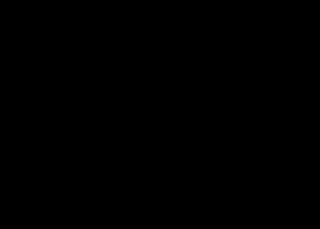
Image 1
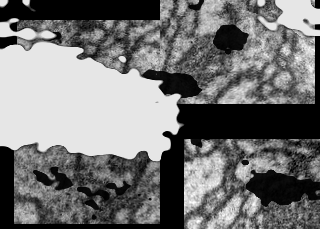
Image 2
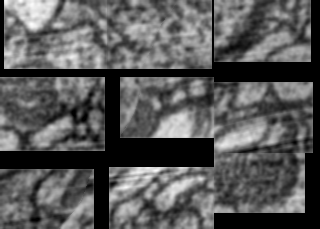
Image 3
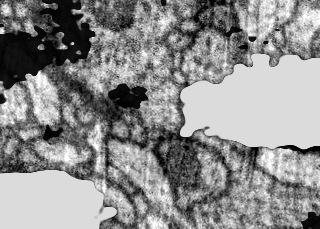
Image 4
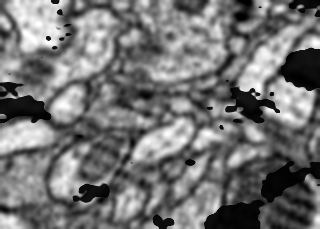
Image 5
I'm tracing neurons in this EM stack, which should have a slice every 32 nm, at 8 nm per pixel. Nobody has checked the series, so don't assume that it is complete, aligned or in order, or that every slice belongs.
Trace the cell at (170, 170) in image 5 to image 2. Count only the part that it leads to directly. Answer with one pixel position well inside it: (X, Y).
(218, 199)

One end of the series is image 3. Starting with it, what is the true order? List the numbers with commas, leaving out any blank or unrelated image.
3, 4, 2, 5

